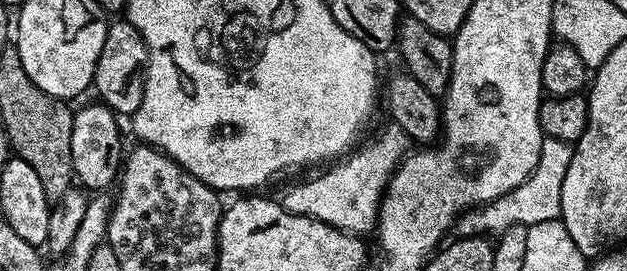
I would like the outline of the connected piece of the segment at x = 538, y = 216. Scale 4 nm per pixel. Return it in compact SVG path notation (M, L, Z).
M557 140L544 141L541 145L540 161L537 167L516 189L502 194L499 198L479 208L471 208L455 220L454 231L463 237L499 237L512 226L539 224L541 221L557 219L562 214L560 193L563 191L564 173L570 164L572 149L569 144Z

